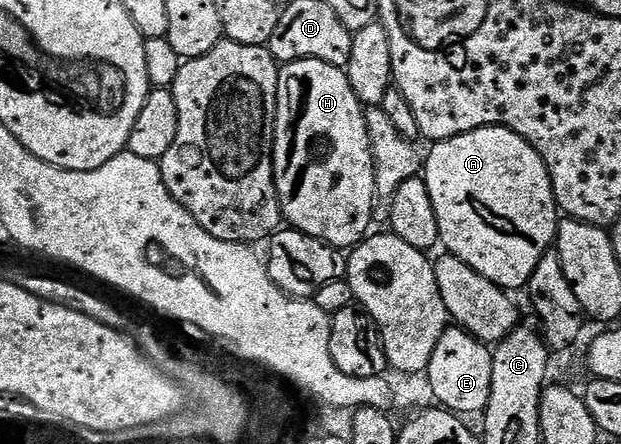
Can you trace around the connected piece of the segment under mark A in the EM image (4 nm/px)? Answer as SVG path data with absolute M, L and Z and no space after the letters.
M483 126L474 132L437 142L426 154L422 177L434 200L434 216L438 216L438 232L443 249L461 258L486 280L505 292L523 291L527 287L538 260L553 249L558 225L558 207L542 156L522 136L504 126Z

